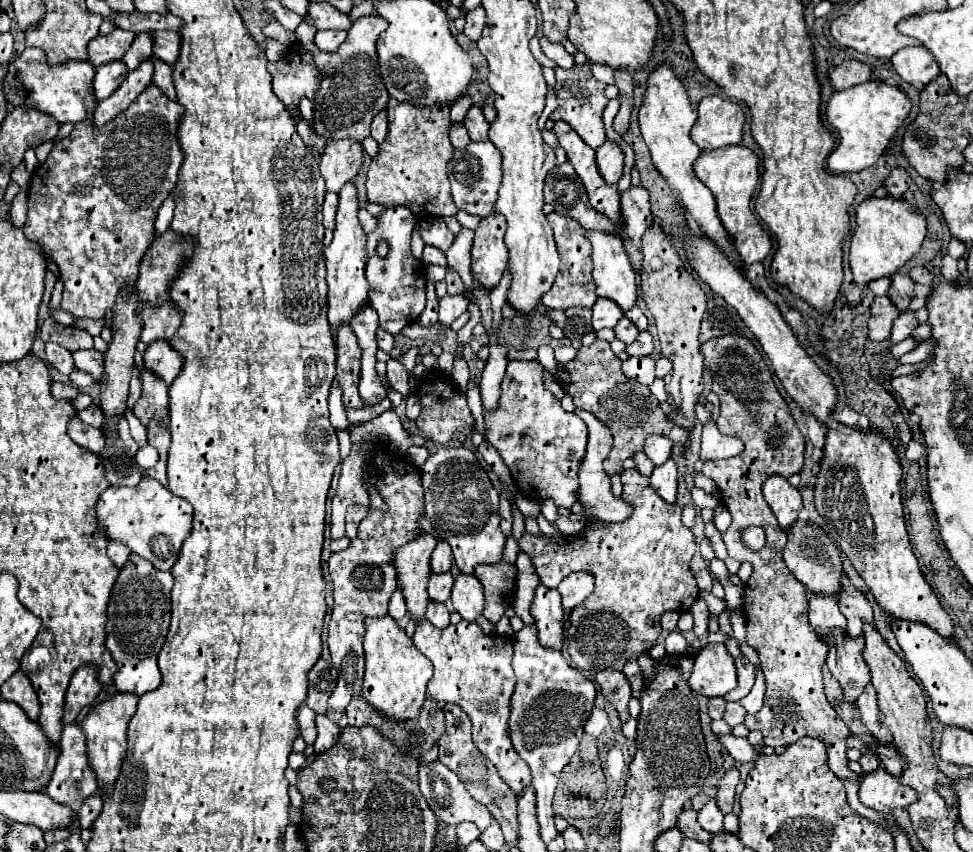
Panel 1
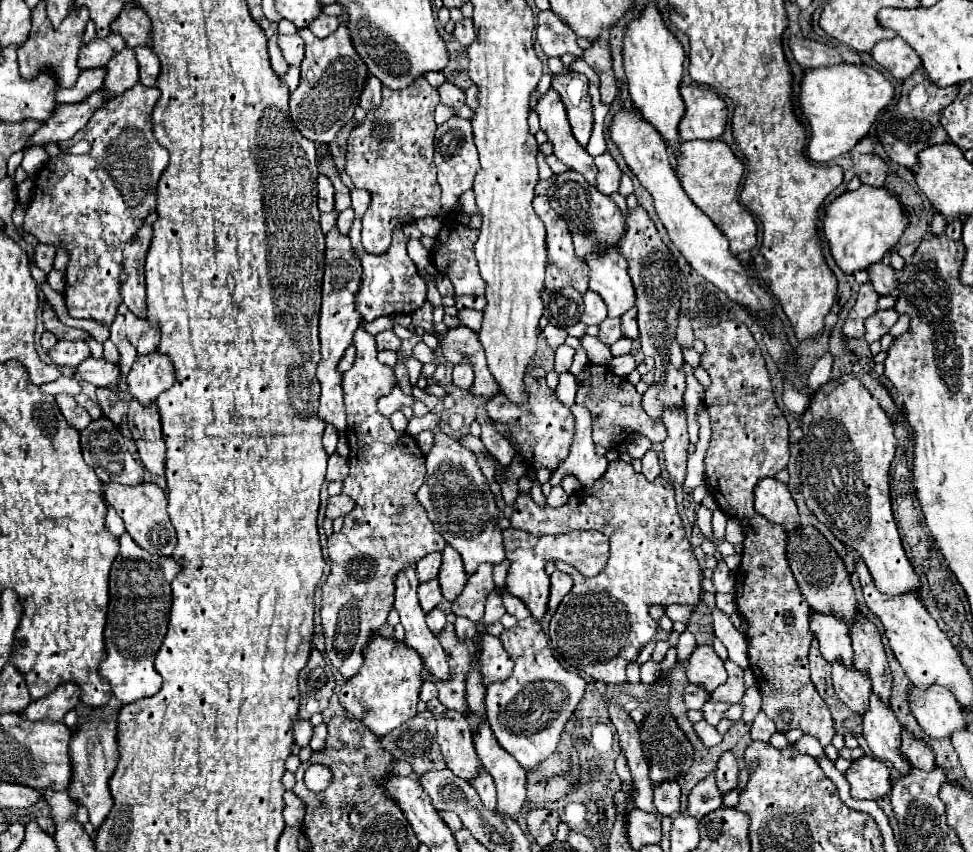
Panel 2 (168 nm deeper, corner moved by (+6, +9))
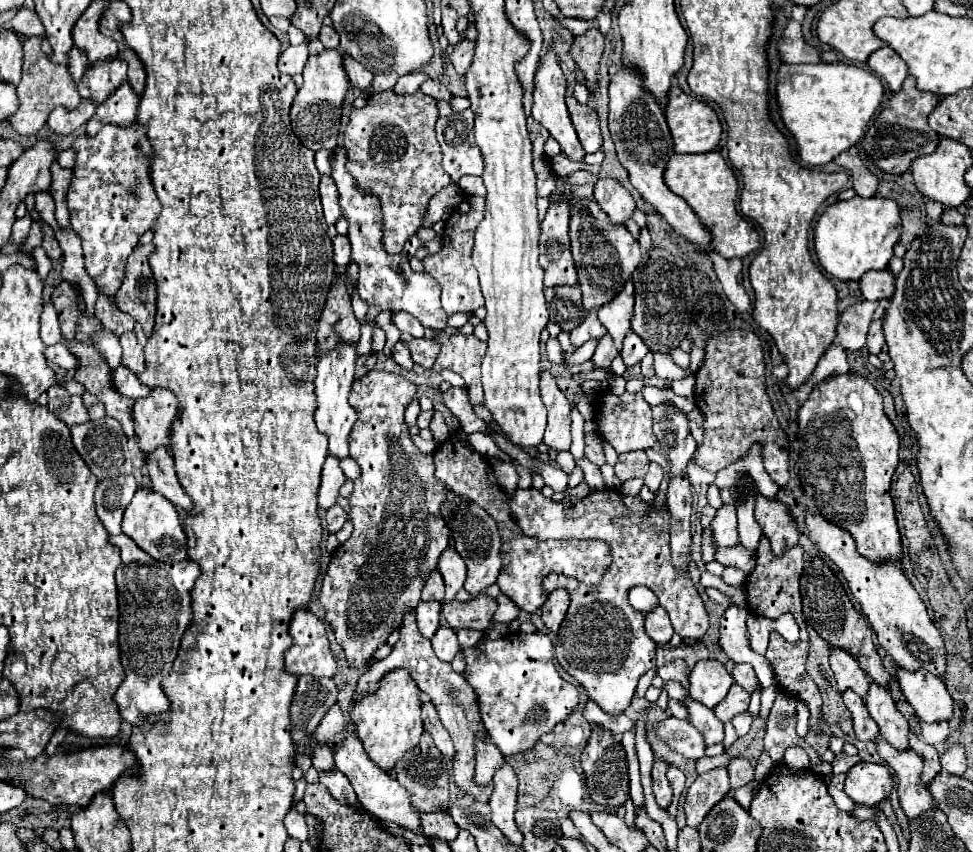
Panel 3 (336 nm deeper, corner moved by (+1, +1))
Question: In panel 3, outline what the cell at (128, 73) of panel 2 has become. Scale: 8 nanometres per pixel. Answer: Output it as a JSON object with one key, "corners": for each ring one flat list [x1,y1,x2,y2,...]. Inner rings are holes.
{"corners":[[121,84,101,106,97,106,95,116,87,122,87,134,95,136,103,124,129,126,137,116,139,96,131,90,131,86]]}

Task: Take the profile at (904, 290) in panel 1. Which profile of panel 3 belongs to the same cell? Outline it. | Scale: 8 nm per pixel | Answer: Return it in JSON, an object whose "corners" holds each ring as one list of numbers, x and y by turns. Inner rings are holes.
{"corners":[[869,270,859,278,859,288,865,300,887,300,895,292,895,276,889,270]]}

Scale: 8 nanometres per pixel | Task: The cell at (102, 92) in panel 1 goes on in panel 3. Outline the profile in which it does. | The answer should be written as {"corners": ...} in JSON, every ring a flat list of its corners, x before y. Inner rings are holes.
{"corners":[[81,100,79,108,75,108,73,112,65,110,65,108,57,108,49,114,47,118,47,126,53,134,59,134,59,136,69,136,71,132,75,132,79,126,87,124,87,120,95,114,95,104,89,102,89,100]]}

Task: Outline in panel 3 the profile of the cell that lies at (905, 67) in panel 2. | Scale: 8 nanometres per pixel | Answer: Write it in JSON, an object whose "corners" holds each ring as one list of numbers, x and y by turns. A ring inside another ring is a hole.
{"corners":[[883,46,873,56,869,56,867,66,873,70,875,76,879,76,889,86,891,92,901,90,901,84,907,78,905,62,889,46]]}

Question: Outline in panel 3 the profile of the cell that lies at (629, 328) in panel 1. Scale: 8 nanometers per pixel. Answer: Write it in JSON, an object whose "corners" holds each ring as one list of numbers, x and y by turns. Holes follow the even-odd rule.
{"corners":[[603,336,597,344,597,350,591,358,591,362,595,364,595,368,609,368,609,364,613,362,613,358,619,354,619,350,615,348,613,340,609,336]]}

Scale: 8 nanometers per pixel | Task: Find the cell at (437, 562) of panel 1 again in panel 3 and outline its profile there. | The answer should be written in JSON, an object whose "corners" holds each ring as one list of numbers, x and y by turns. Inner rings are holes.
{"corners":[[433,570,423,586,423,596,421,600,437,600,443,602,445,600,445,586,443,586,443,578,437,570]]}

